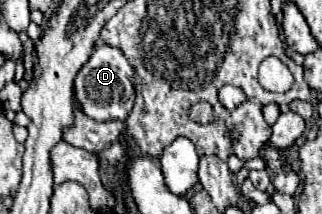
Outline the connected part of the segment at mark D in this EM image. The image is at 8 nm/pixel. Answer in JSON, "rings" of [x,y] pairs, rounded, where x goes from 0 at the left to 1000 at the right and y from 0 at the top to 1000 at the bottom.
{"rings":[[[351,210],[301,220],[289,257],[276,266],[276,285],[252,313],[252,332],[233,360],[233,472],[252,481],[252,509],[283,556],[388,565],[419,472],[419,416],[413,416],[407,369],[413,369],[413,313],[401,304],[394,266],[382,257],[370,220],[351,220]]]}

